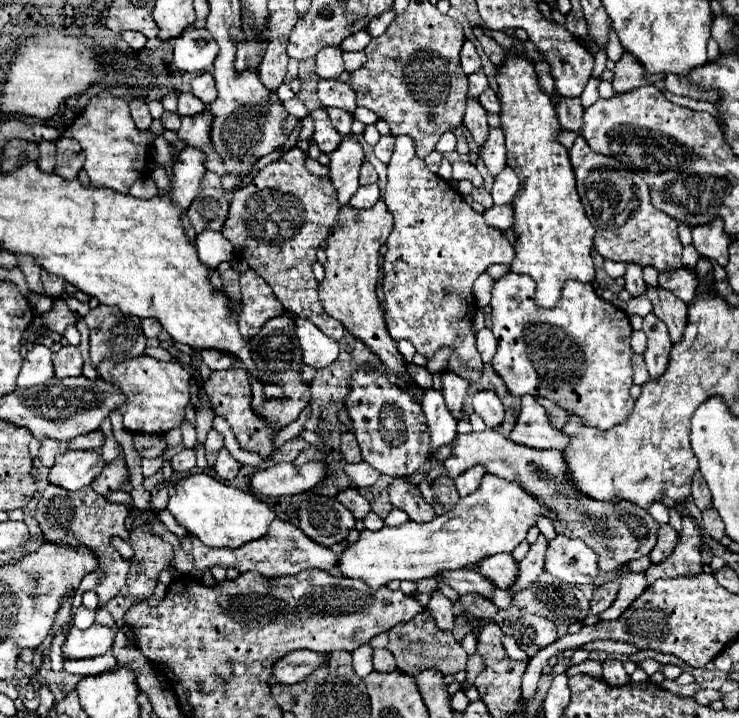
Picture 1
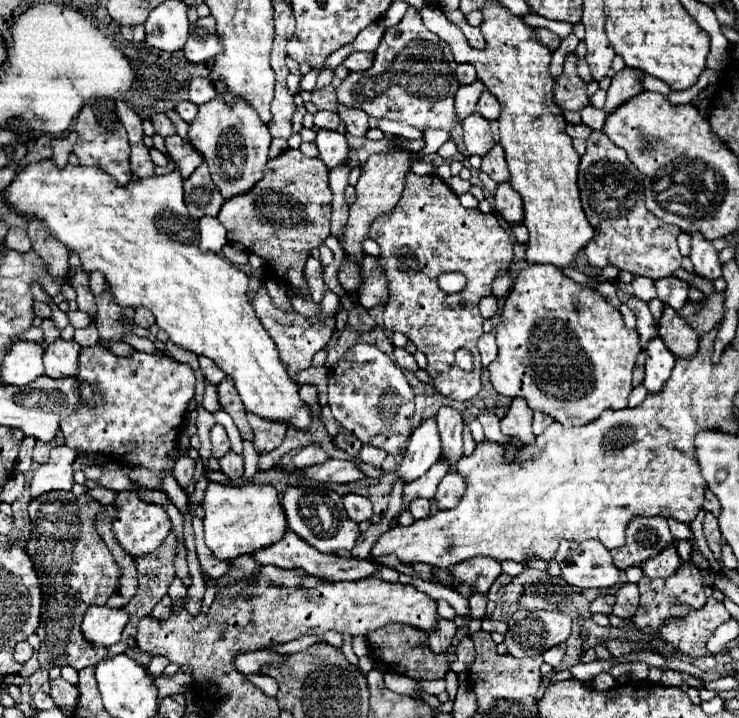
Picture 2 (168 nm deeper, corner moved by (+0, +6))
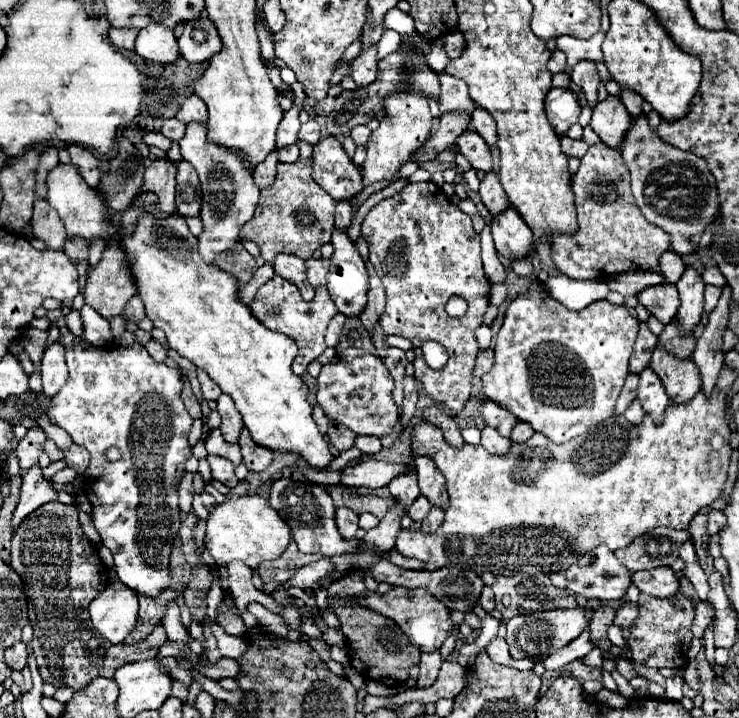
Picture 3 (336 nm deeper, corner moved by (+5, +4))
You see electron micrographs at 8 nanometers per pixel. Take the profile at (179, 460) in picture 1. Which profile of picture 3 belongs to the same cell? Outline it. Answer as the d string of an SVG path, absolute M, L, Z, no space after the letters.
M184 472L178 484L178 496L180 496L180 510L190 512L192 508L192 474L190 472Z

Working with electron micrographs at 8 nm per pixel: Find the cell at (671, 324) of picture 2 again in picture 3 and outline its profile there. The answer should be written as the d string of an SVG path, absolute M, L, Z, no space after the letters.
M660 344L652 352L652 368L660 376L668 396L676 402L690 400L700 390L700 372L694 360L676 360L672 352L664 352Z

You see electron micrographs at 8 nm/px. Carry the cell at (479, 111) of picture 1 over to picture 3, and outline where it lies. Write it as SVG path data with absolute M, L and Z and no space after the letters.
M466 130L458 136L458 148L464 154L464 158L472 164L472 168L488 172L492 168L492 156L490 156L490 148L484 142L484 138L474 132L474 130Z

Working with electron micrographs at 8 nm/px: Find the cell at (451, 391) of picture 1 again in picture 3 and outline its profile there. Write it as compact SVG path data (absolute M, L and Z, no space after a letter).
M418 456L414 460L416 468L418 468L418 484L422 494L440 508L448 508L448 492L446 492L446 484L444 484L444 476L442 472L436 468L434 460L430 460L430 456Z

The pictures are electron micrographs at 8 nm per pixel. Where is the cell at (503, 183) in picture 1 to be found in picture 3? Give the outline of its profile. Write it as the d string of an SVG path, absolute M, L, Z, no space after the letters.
M506 208L500 216L492 220L492 236L496 250L506 258L522 258L530 256L532 248L532 230L524 224L522 216L514 208Z

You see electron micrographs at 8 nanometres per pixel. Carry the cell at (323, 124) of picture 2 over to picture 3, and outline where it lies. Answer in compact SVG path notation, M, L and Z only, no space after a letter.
M312 118L312 120L308 120L306 124L302 124L302 128L300 128L300 132L298 132L298 138L300 140L306 140L306 142L310 142L310 144L316 144L320 138L322 138L322 128L320 128L320 124Z

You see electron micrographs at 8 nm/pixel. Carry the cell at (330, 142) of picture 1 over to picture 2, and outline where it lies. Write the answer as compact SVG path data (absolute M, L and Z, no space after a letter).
M317 130L317 148L323 164L333 170L349 160L349 144L343 134L331 130Z

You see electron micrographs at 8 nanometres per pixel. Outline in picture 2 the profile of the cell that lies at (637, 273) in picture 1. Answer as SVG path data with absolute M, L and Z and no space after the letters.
M635 296L629 298L627 306L633 310L633 314L637 318L637 334L639 334L639 340L641 340L641 348L645 350L647 344L649 344L649 340L653 340L657 336L657 322L653 320L647 304L641 302L641 300L637 300Z

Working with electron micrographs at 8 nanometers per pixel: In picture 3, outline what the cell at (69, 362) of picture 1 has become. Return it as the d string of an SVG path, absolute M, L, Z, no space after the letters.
M54 342L46 348L42 358L42 392L46 396L54 396L68 378L68 368L64 364L64 344Z

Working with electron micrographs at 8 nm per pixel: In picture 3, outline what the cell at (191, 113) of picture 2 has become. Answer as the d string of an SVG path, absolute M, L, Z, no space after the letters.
M168 118L168 120L164 120L164 126L162 126L162 134L164 136L168 136L170 140L174 140L174 142L178 142L182 136L184 136L184 124L180 124L180 120L176 120L176 118Z

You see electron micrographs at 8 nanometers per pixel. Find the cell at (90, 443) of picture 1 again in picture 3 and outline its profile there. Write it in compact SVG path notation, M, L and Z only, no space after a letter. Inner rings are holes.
M138 342L128 348L72 346L66 348L66 364L70 376L52 398L48 418L90 452L84 490L92 502L94 528L114 556L120 582L156 596L170 586L168 560L180 528L176 486L186 470L184 460L192 454L186 442L192 416L180 400L182 374L154 362ZM108 448L118 448L122 458L108 462Z

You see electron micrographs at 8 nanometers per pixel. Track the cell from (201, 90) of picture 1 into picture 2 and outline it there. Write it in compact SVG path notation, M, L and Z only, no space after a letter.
M193 78L189 86L189 102L201 106L215 98L215 88L207 78Z

